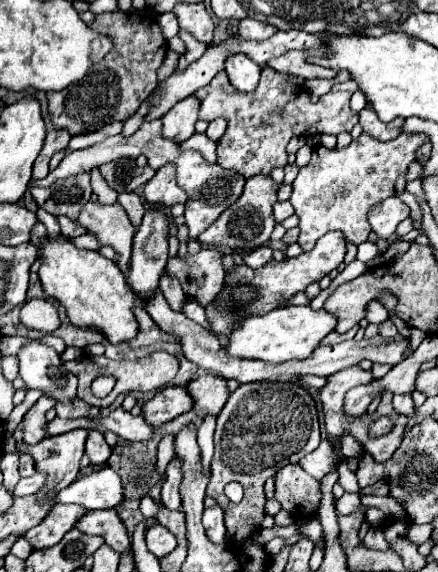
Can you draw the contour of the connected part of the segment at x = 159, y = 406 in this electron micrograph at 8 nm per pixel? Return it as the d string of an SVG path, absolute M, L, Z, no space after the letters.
M168 386L168 388L156 392L156 396L144 404L144 418L148 420L148 424L158 426L158 424L166 424L166 422L174 420L176 416L190 412L190 410L192 410L190 392L182 386L176 386L176 388Z

